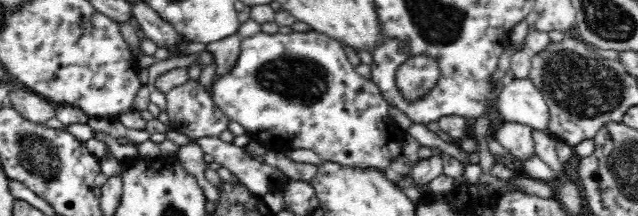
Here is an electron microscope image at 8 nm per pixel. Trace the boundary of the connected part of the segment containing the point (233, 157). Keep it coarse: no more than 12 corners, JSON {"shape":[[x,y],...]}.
{"shape":[[168,131],[174,144],[196,143],[203,154],[260,197],[278,189],[279,169],[260,163],[220,137],[190,138]]}

